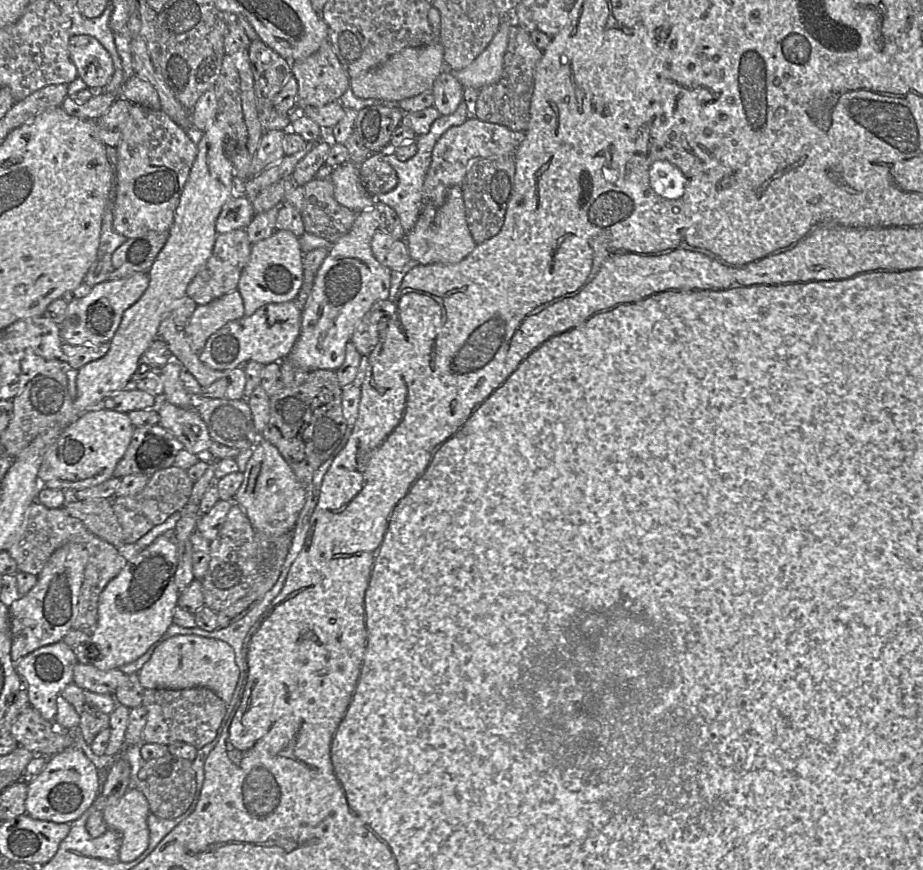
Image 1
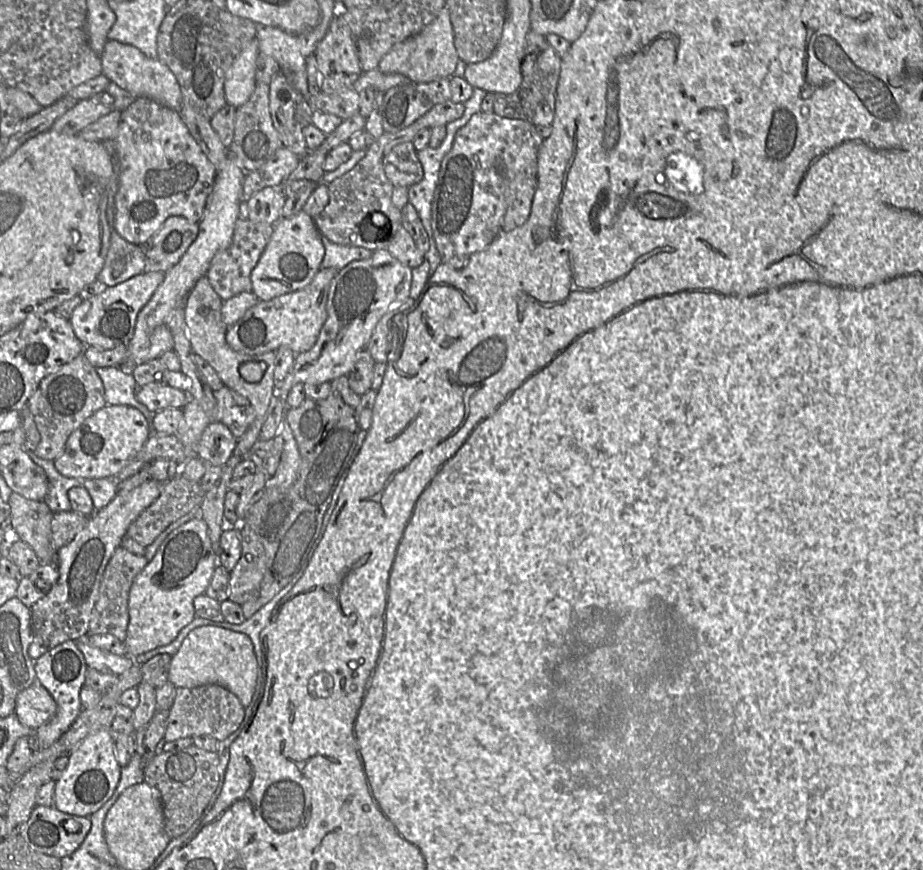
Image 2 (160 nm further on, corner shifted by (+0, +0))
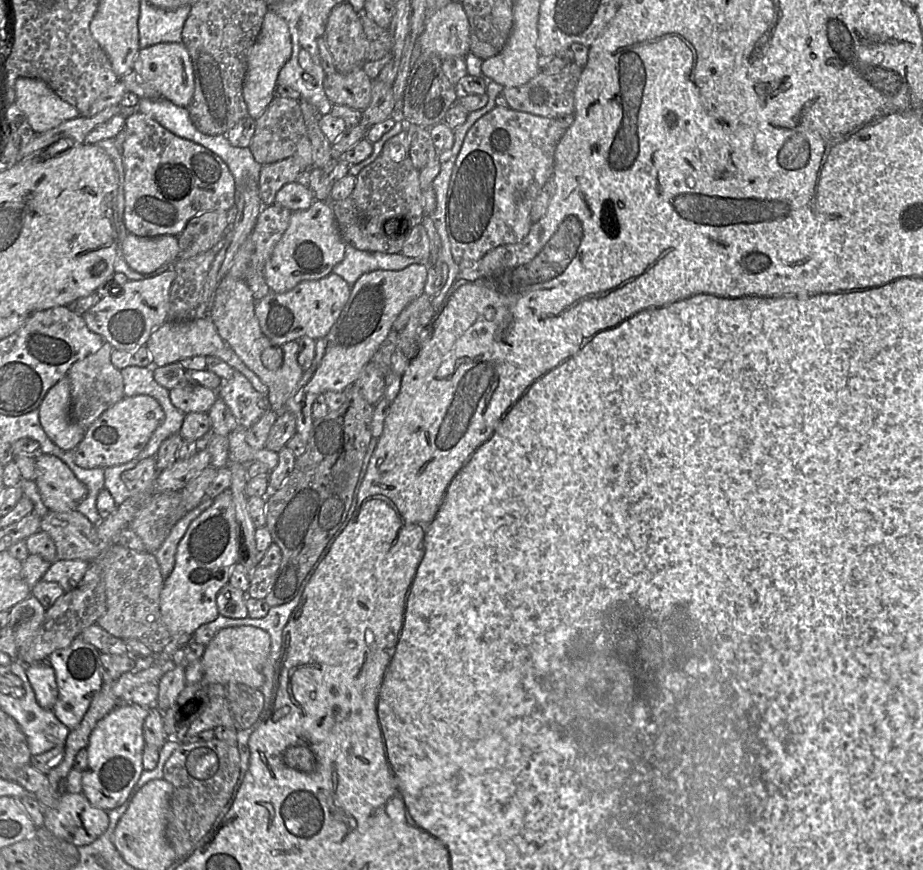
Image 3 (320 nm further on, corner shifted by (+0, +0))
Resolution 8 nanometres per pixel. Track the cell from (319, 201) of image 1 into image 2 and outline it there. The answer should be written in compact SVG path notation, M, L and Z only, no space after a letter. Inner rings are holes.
M451 100L434 105L426 114L418 118L410 126L391 133L384 133L379 139L366 149L366 155L347 173L336 178L329 184L329 202L325 208L314 217L314 223L322 236L340 245L362 247L371 251L387 250L389 239L385 241L385 235L371 237L376 229L380 228L382 222L387 223L385 212L391 215L396 224L396 230L402 227L401 210L392 203L394 186L388 180L384 172L384 159L390 151L398 144L412 141L418 131L425 128L433 128L447 125L460 118L465 110L464 103L454 103Z

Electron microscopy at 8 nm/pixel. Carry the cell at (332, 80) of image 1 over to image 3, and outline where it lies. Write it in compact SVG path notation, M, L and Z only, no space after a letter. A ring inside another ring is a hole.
M341 1L333 8L323 36L332 55L335 71L348 73L365 62L367 39L362 18L351 4Z

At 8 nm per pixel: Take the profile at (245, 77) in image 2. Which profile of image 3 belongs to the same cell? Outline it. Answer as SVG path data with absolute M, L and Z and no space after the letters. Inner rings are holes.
M268 10L263 20L261 31L249 51L247 72L243 84L243 98L248 115L259 118L275 97L279 72L292 55L292 42L287 22L275 12Z

